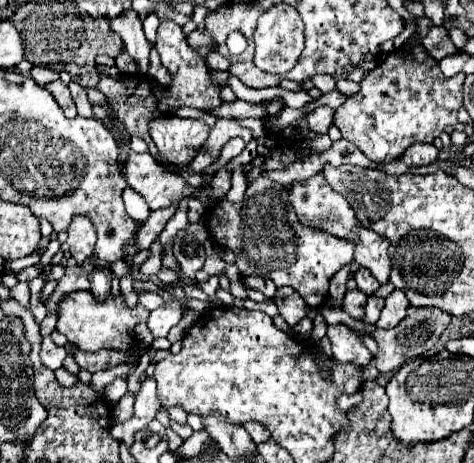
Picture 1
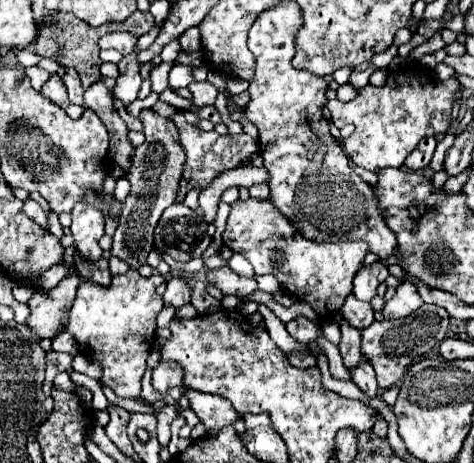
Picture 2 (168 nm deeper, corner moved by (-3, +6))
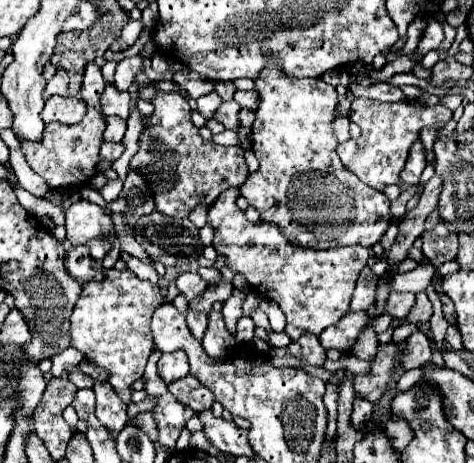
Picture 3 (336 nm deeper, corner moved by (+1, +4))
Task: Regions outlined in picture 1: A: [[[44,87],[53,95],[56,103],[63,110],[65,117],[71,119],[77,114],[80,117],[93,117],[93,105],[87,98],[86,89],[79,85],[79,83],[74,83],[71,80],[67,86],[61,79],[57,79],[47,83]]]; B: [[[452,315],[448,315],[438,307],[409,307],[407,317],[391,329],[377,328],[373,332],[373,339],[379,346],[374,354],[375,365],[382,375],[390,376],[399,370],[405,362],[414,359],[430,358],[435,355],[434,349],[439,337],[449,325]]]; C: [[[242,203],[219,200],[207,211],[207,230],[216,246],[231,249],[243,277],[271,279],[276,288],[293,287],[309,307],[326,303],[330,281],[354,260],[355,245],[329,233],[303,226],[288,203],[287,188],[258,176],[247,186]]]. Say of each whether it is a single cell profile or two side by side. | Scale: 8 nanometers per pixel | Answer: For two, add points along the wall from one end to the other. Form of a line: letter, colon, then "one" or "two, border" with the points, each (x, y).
A: two, border (68, 86), (67, 89), (71, 102), (78, 113)
B: one
C: one

